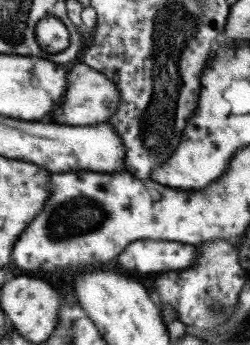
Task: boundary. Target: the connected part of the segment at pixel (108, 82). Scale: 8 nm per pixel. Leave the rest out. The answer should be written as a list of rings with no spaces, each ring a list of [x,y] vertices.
[[[84,62],[72,68],[72,82],[68,84],[68,98],[64,102],[64,108],[56,114],[56,122],[72,126],[92,126],[109,122],[110,118],[118,112],[123,102],[123,94],[120,93],[119,86],[102,72],[94,70],[92,66]]]

